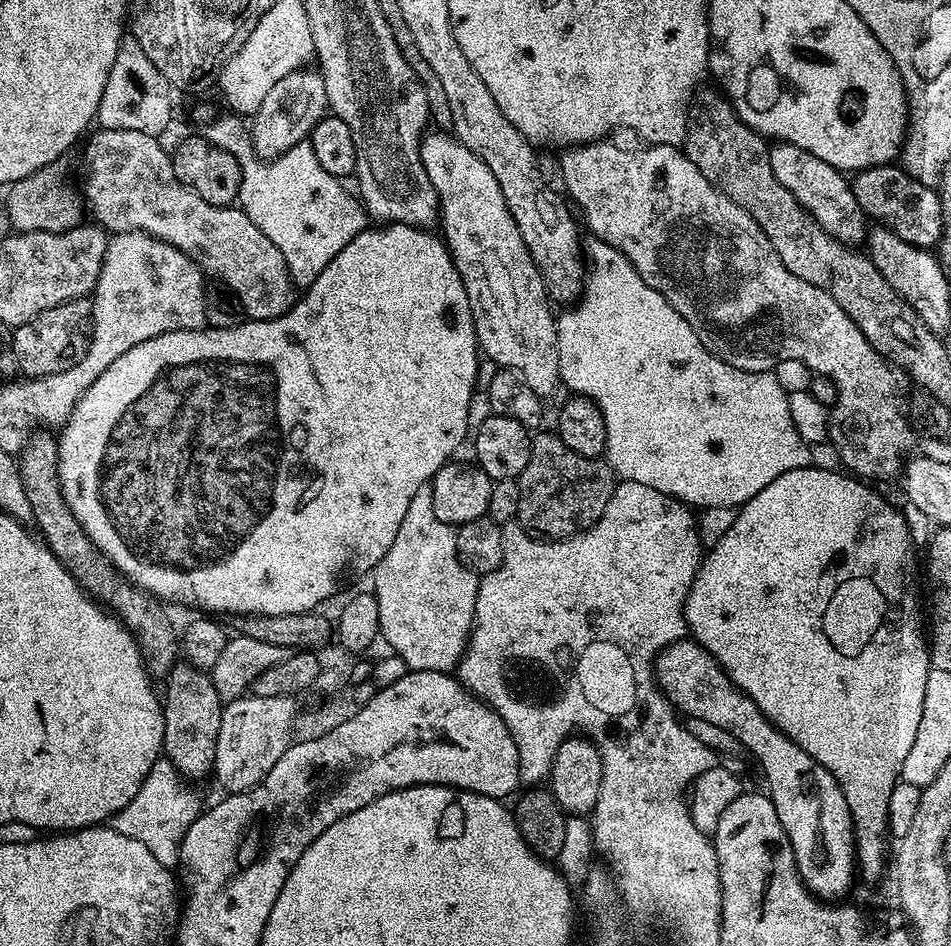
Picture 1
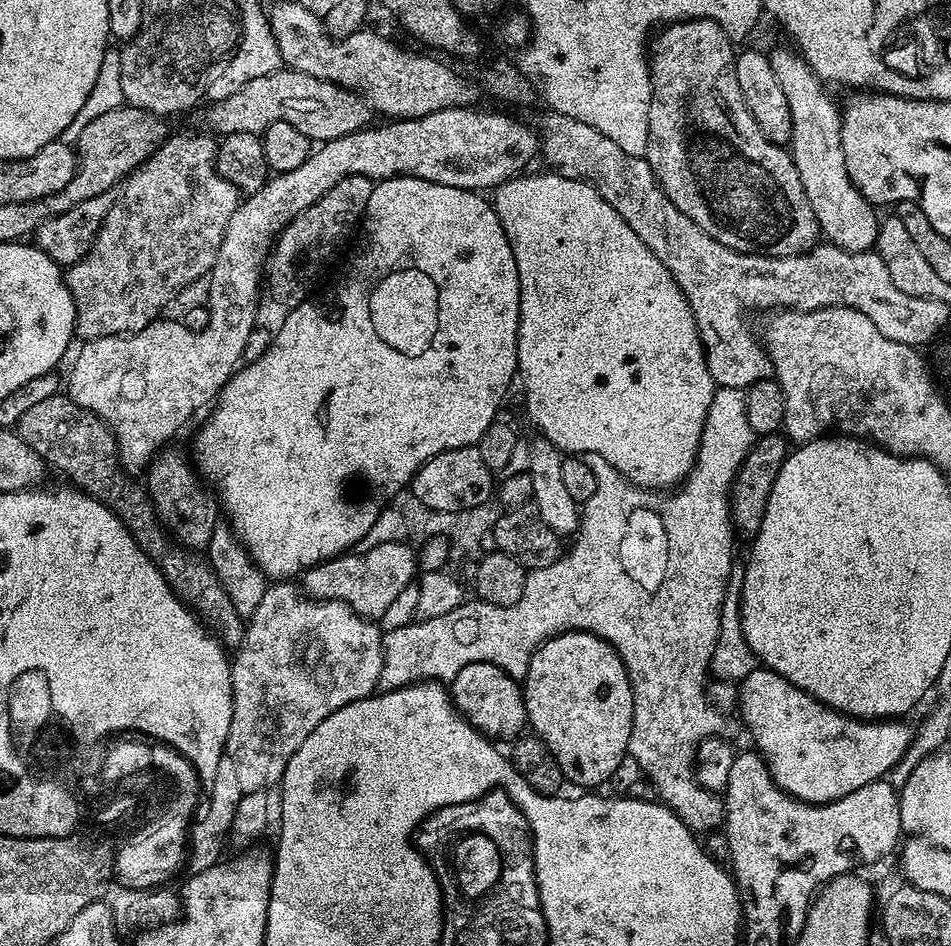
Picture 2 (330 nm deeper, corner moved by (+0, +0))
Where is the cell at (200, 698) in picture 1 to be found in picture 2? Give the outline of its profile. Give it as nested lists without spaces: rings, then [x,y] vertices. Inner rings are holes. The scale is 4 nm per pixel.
[[[170,447],[157,451],[146,469],[148,497],[156,508],[156,516],[176,543],[189,550],[207,549],[210,534],[214,534],[218,523],[217,499],[198,475],[189,453]]]

